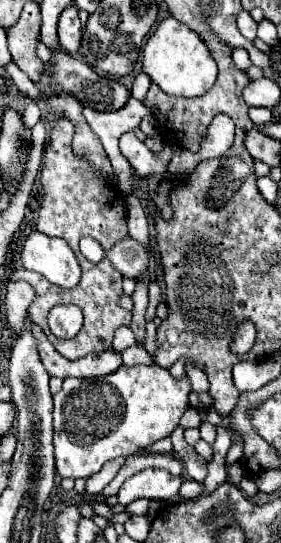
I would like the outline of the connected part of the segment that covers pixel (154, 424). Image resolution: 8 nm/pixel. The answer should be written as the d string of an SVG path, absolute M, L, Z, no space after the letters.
M157 364L121 366L103 378L65 378L63 388L53 396L55 466L61 478L89 478L105 462L117 456L131 456L145 446L167 438L189 406L189 380L175 380L169 370Z

